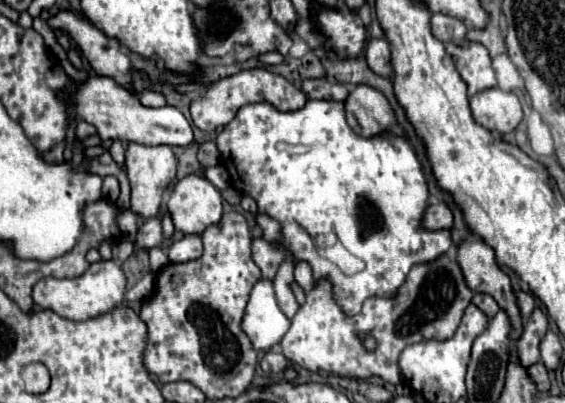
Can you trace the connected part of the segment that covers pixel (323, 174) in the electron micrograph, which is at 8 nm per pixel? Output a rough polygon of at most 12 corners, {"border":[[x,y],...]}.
{"border":[[338,101],[244,105],[218,135],[232,187],[280,225],[306,197],[366,267],[346,315],[452,245],[420,223],[412,145]]}

